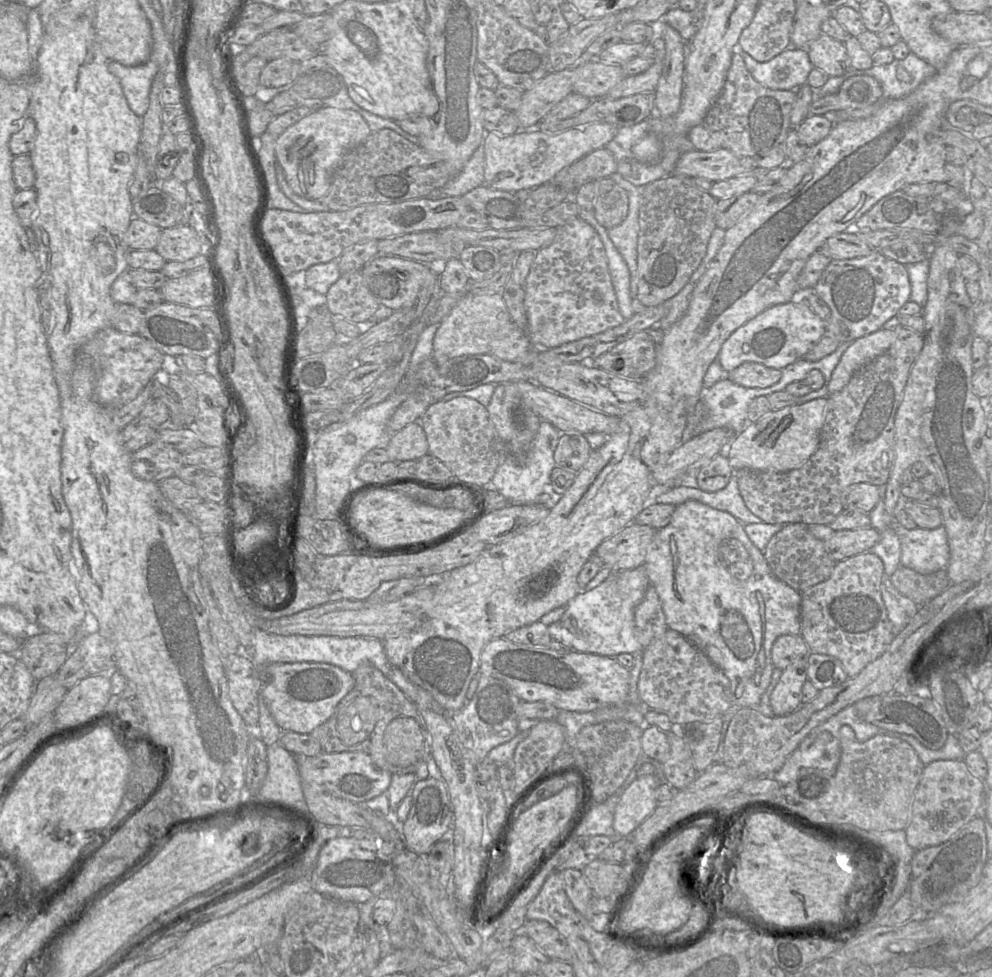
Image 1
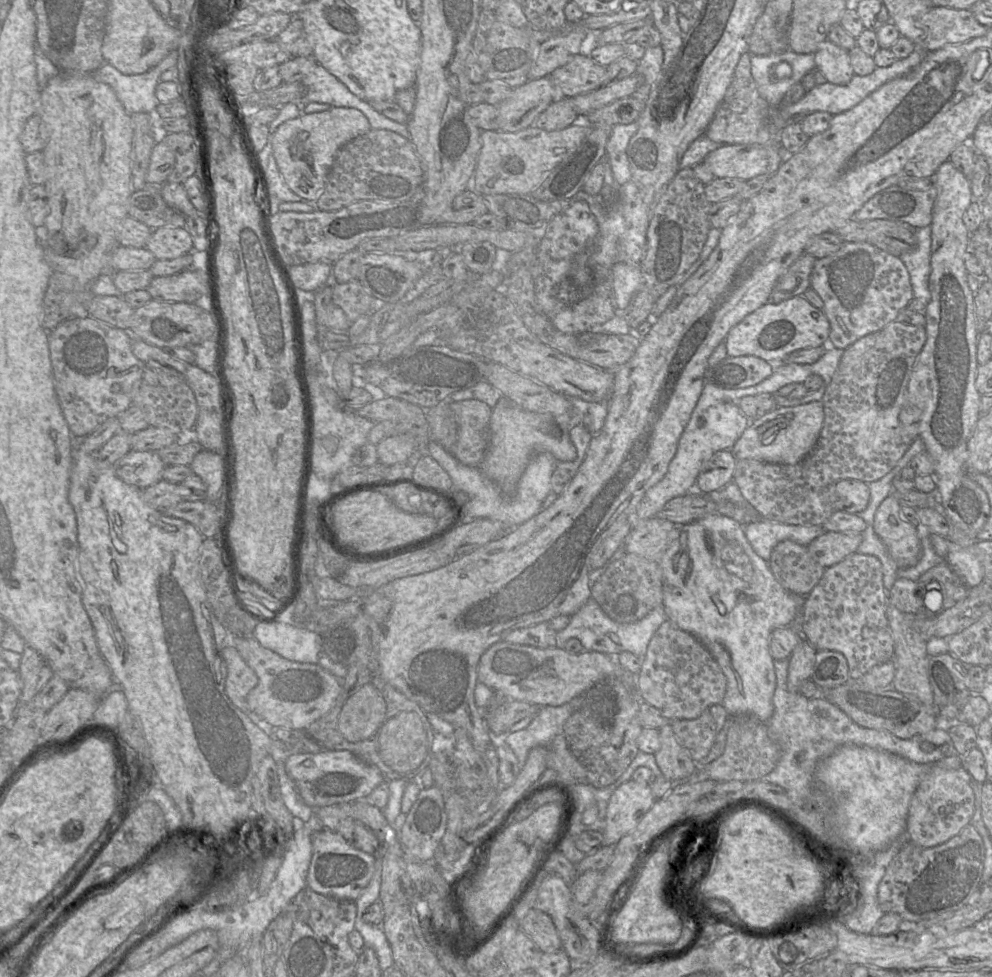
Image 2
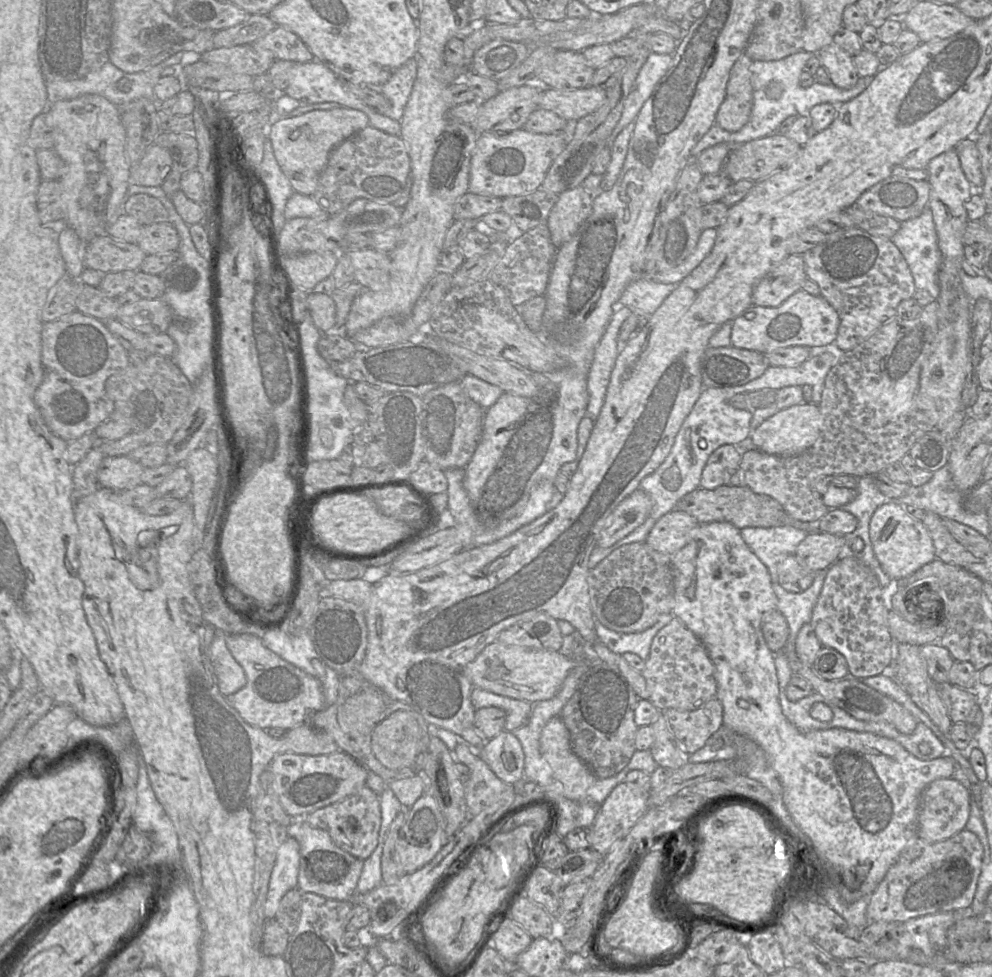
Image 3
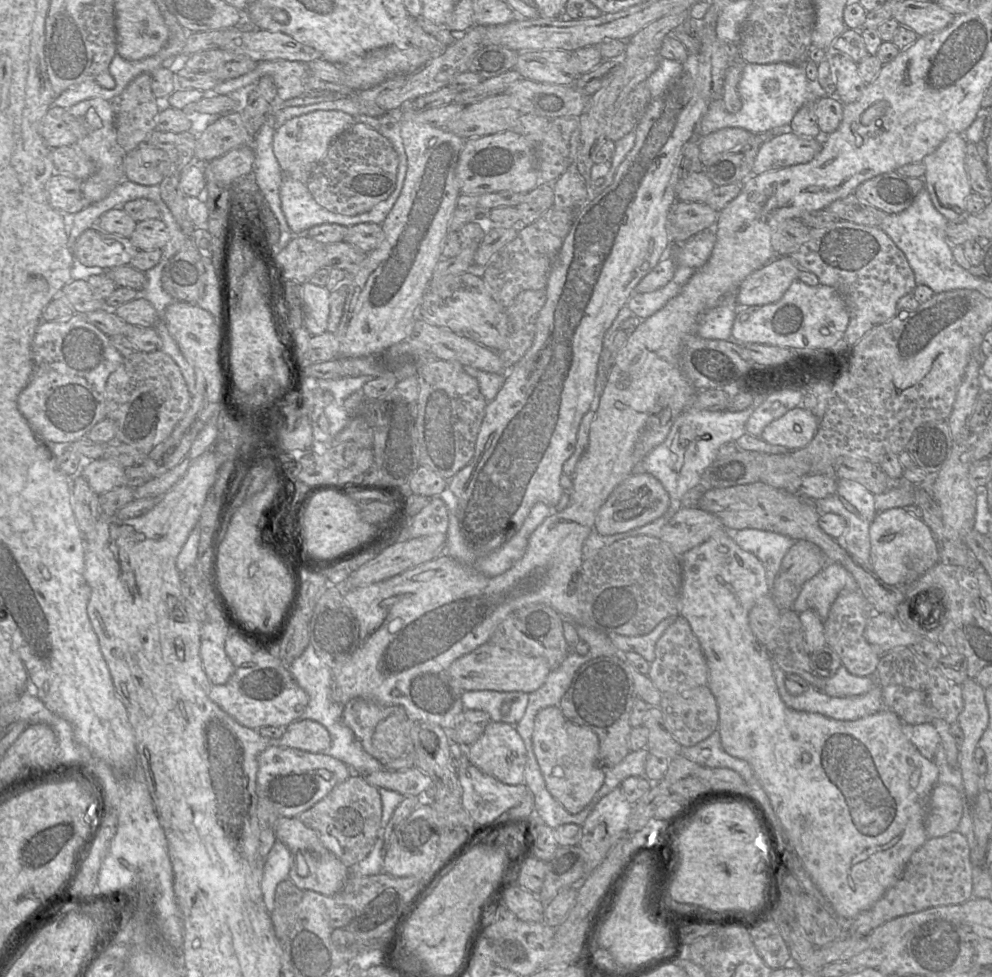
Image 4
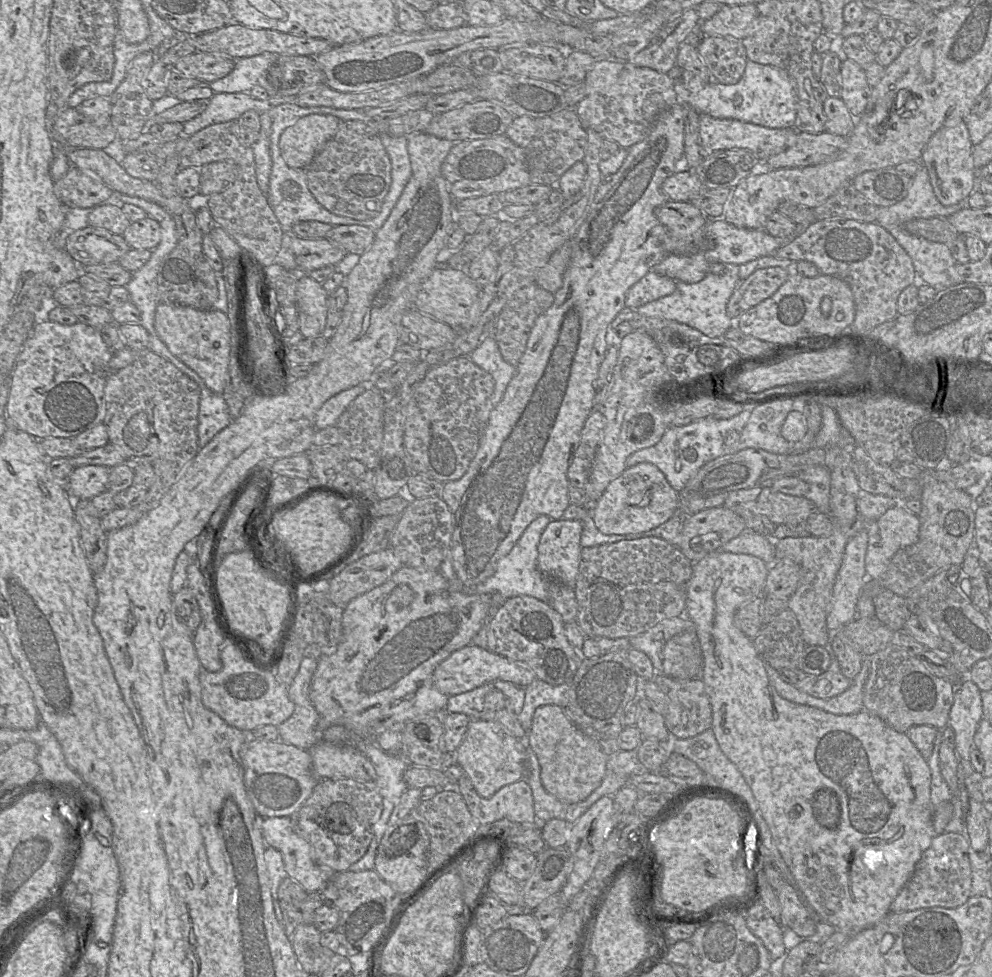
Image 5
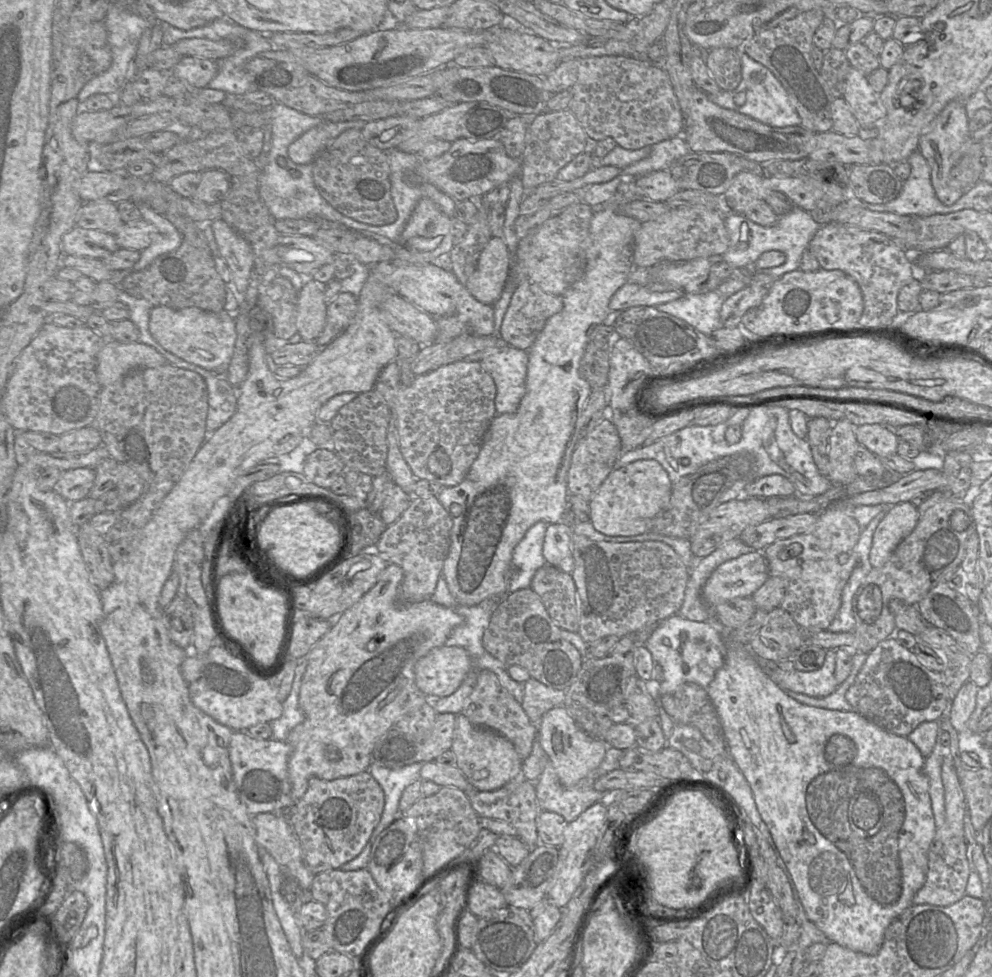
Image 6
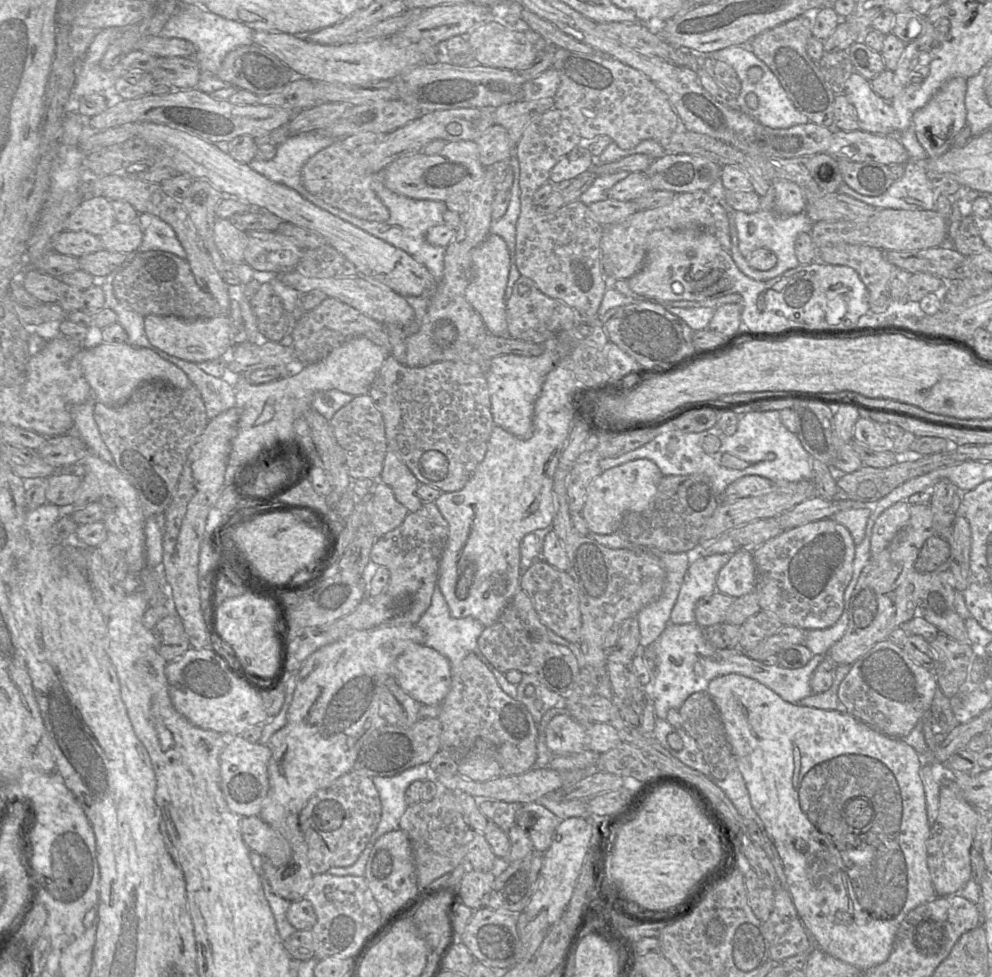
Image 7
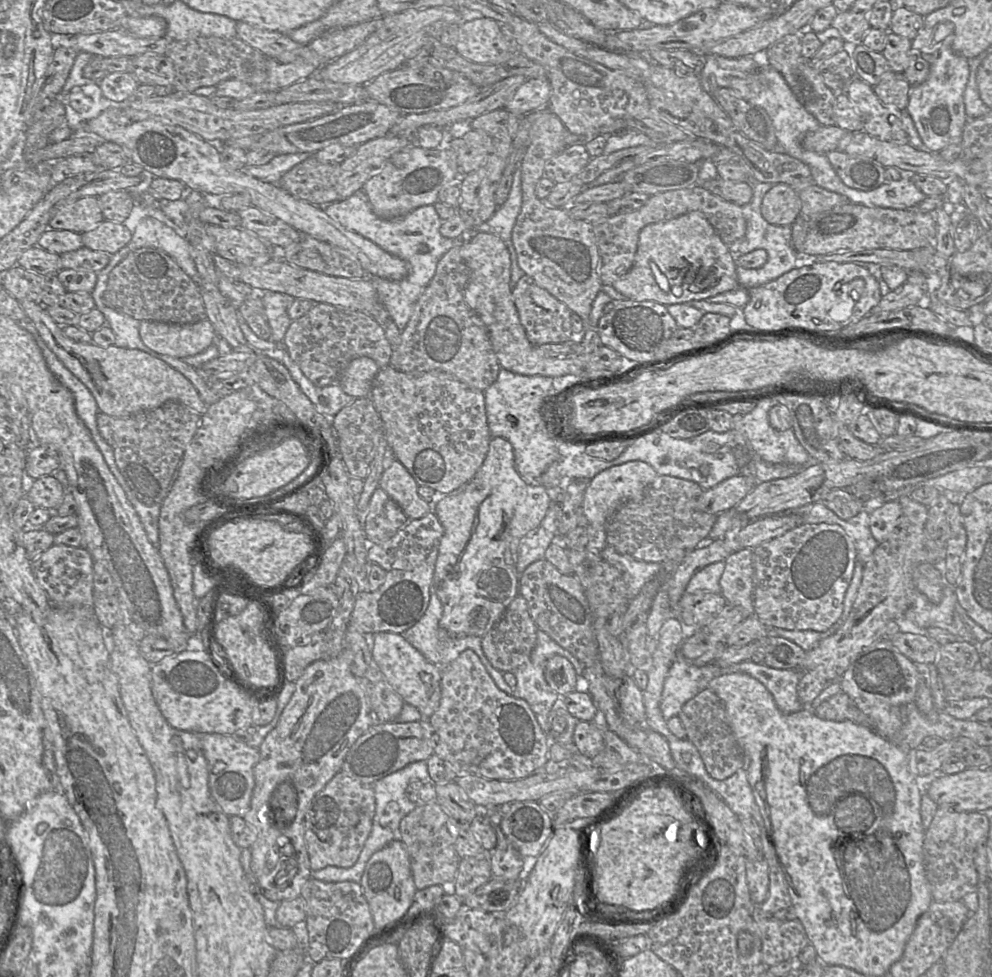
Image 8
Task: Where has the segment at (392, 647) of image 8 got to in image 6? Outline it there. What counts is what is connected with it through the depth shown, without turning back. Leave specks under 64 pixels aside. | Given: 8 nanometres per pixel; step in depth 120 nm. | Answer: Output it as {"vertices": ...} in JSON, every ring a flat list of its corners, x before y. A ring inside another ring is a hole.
{"vertices":[[443,645,417,661,415,683,430,699,447,697,458,689,472,667,473,661,464,648]]}

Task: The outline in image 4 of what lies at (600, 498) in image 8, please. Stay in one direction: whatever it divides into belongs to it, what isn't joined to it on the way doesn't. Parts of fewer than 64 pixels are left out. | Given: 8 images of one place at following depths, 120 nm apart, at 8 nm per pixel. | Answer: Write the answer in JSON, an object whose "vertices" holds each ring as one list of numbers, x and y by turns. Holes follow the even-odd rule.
{"vertices":[[648,473,631,474,613,489,600,507,594,529,600,535,627,532,660,518,669,504,669,494,657,478]]}

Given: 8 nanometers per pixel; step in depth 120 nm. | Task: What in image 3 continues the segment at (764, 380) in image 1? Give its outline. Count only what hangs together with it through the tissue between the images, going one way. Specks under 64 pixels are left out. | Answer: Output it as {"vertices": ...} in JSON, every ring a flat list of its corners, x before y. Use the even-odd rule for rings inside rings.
{"vertices":[[707,347,701,363,704,388,730,388,745,385,760,377,769,363,759,352,727,347]]}

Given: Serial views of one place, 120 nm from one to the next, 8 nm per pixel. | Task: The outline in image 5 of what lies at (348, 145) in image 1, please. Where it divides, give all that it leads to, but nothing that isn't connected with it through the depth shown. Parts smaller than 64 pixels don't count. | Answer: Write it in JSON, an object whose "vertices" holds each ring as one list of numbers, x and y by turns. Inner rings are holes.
{"vertices":[[310,114,287,127,280,136,279,149,291,168,305,169,337,133,341,120,332,115]]}

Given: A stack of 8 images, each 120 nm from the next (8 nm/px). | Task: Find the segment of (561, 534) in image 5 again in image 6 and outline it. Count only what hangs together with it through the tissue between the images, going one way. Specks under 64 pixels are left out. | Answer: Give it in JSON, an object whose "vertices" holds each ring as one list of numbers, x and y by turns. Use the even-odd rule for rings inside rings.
{"vertices":[[557,522,547,525,542,546,542,555,553,567,571,574,574,559,571,550,571,525,568,522]]}

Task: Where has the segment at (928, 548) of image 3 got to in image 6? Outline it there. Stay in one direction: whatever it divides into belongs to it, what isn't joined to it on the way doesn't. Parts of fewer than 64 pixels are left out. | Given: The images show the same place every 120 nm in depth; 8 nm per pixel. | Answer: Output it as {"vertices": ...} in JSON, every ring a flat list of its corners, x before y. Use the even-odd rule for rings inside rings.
{"vertices":[[909,501,893,505,879,522,872,537,869,562,873,568,882,567,897,545,915,528,918,510]]}

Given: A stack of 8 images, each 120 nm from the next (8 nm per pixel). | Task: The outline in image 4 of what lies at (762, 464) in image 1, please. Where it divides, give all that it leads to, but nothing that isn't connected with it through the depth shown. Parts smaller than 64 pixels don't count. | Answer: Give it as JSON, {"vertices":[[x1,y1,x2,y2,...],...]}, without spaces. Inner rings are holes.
{"vertices":[[799,406,768,424,761,438,769,444,783,446,789,451,797,450,812,441,818,424,819,421,813,412]]}

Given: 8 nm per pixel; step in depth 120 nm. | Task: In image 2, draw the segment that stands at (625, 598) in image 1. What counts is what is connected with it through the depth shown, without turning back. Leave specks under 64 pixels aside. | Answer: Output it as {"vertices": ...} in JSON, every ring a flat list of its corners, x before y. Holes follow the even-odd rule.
{"vertices":[[590,597,576,613,570,616,567,627,557,632,556,646,563,648,568,639,577,638,584,650,601,652,611,657,616,657,619,653,628,651,639,658,643,658,652,636,666,619,664,608,661,605,652,609,637,622,618,623,608,617,596,600]]}

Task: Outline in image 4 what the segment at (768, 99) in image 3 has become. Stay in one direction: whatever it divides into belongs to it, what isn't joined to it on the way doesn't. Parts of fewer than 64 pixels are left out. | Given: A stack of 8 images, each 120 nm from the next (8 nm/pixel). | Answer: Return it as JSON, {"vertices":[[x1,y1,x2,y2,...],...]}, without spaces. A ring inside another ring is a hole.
{"vertices":[[746,63,738,91,742,101,741,109,734,114,725,109,723,99,711,102,701,121,700,137,722,128,737,127,752,134,760,134,778,126,789,125,797,111,810,100,828,96,817,80,809,81,804,65,788,63,756,64]]}

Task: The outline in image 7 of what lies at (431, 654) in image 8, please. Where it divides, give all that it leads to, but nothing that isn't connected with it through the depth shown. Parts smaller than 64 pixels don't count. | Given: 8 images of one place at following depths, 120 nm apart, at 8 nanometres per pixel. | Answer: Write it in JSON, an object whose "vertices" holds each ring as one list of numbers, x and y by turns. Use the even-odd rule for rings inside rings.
{"vertices":[[437,583,434,586,430,606,422,614,416,625,421,628,425,634,424,644,435,649,448,659,451,667,451,677,459,673,459,669,465,656,468,653,474,653,494,675,500,688,510,697,514,699,516,698,517,685,509,683,505,678,504,673,501,673,500,671,495,669,494,666,487,660,487,658,484,657,484,655,478,648,477,639,483,631,484,626,478,620,471,617,452,617,449,607]]}

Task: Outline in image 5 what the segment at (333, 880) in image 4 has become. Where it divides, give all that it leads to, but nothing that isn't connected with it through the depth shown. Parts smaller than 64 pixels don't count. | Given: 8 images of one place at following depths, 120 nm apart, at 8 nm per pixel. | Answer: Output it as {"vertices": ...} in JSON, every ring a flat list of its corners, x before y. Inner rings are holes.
{"vertices":[[268,817,261,819,260,830,267,847,273,847,282,854,284,868,287,876,297,881,307,892,321,892,321,890,326,886,332,876,338,873,332,871,328,867,319,865,313,859,313,852,311,850,310,844,306,838,298,831,296,825,290,817]]}

